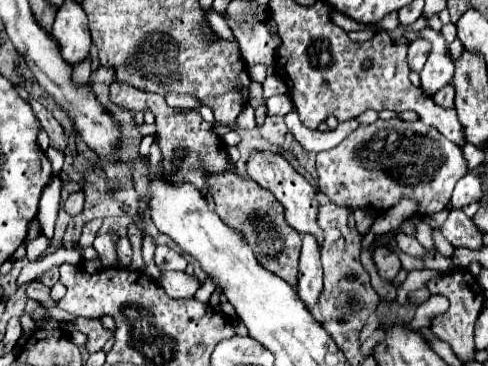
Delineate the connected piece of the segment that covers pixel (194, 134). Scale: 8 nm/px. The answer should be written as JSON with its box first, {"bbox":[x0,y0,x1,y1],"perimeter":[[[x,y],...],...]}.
{"bbox":[110,82,234,198],"perimeter":[[[114,82],[110,86],[110,100],[118,108],[126,108],[130,112],[146,112],[150,110],[156,118],[156,134],[154,138],[158,140],[160,152],[162,152],[162,178],[170,184],[184,184],[190,182],[200,194],[206,198],[208,194],[208,184],[206,184],[206,174],[216,174],[224,170],[232,170],[234,164],[228,158],[228,152],[224,148],[222,154],[222,140],[212,132],[212,124],[208,124],[198,112],[194,110],[180,110],[180,108],[170,108],[160,94],[148,94],[142,90],[132,90],[132,86],[124,86]]]}

